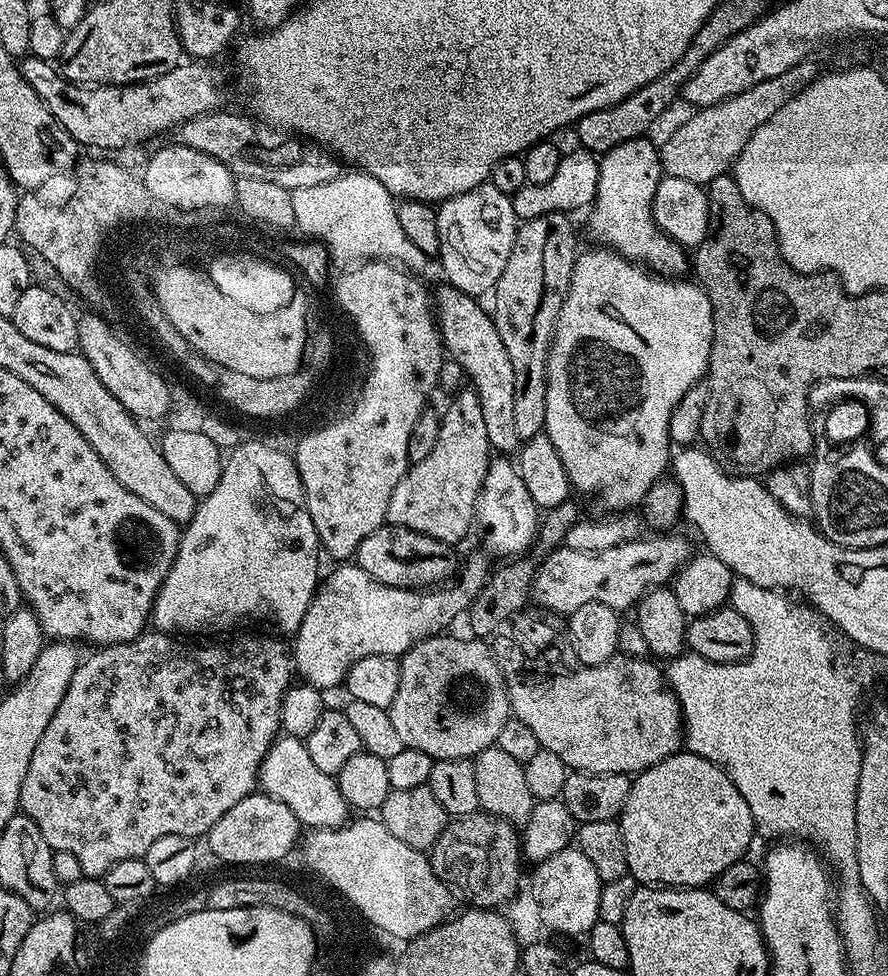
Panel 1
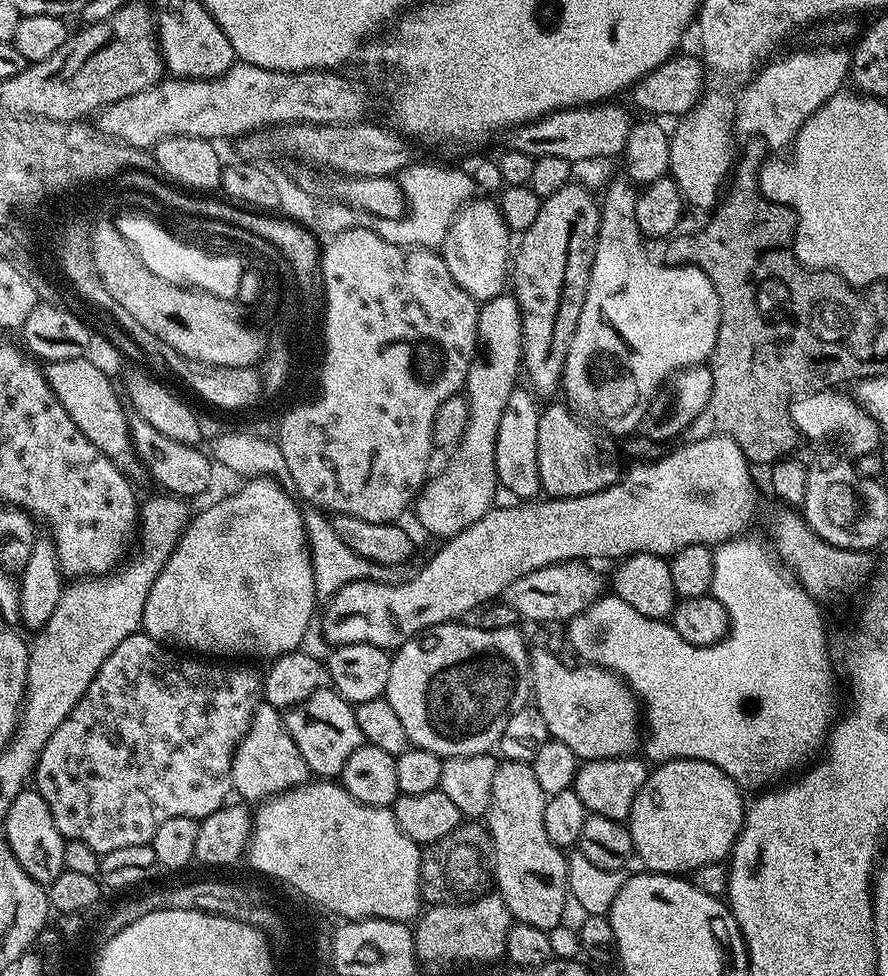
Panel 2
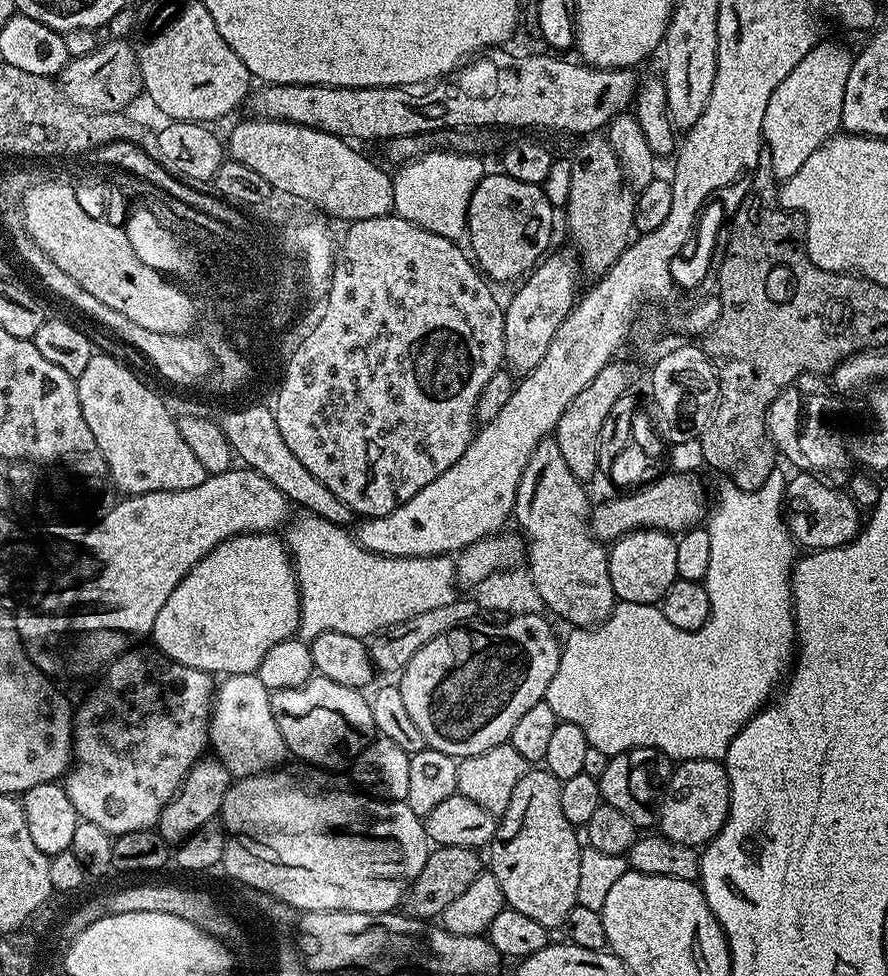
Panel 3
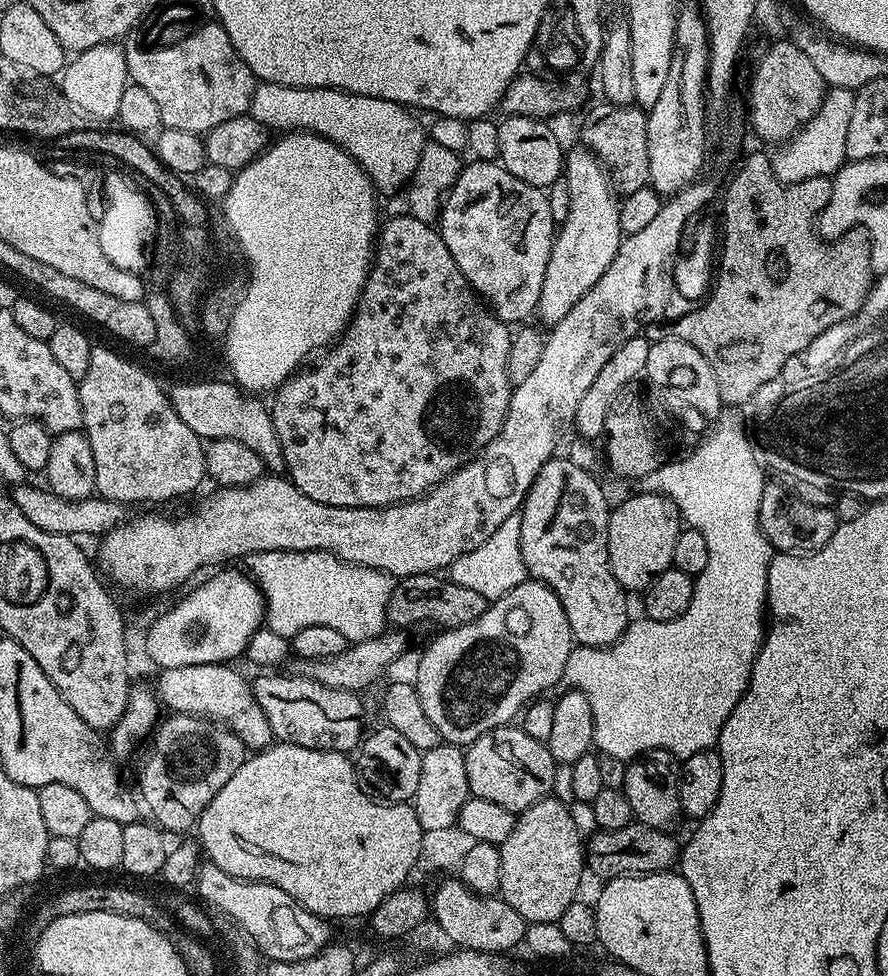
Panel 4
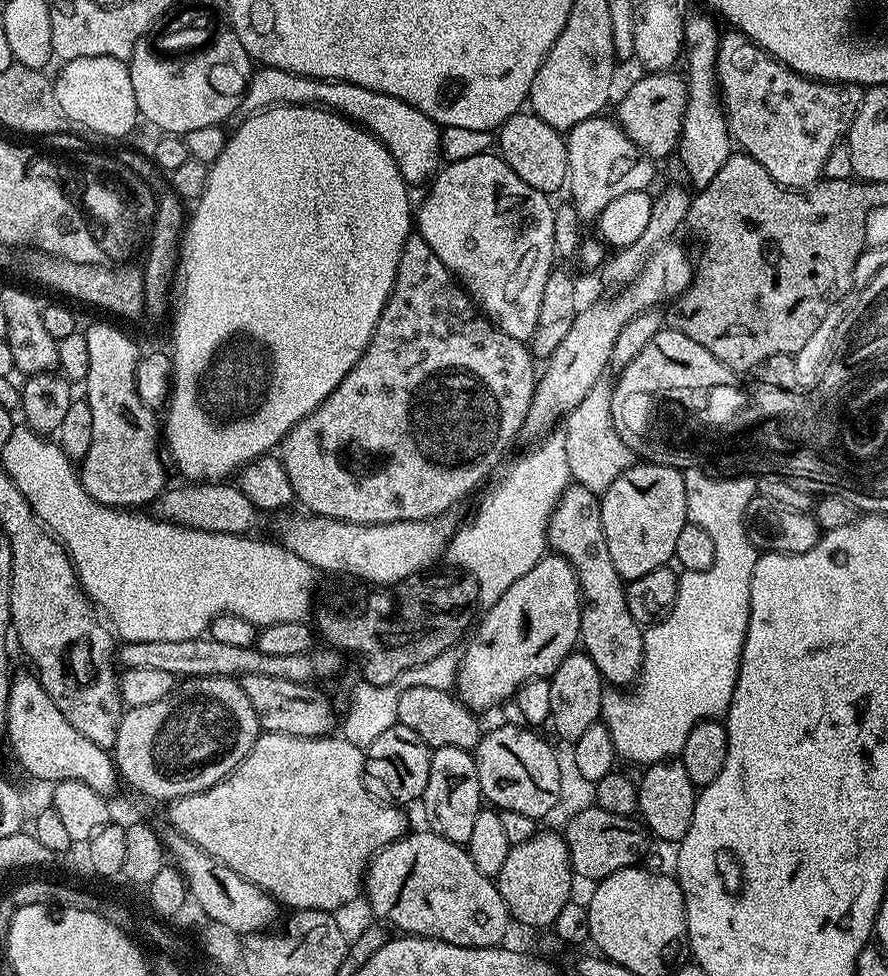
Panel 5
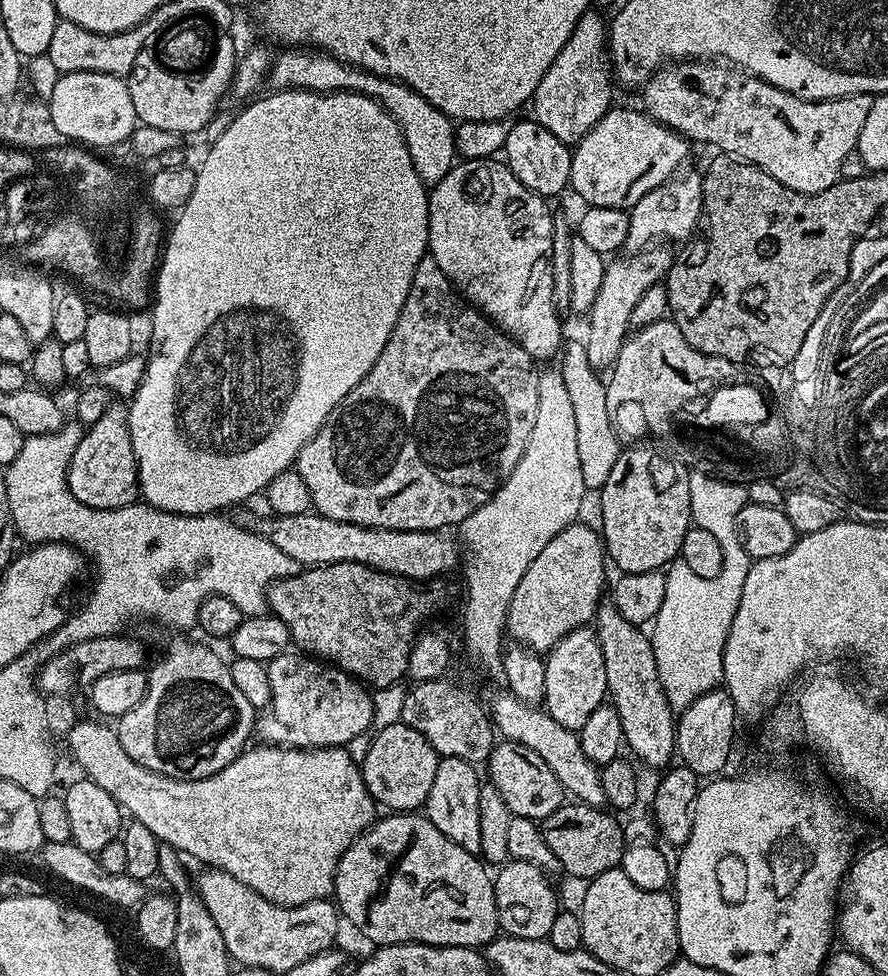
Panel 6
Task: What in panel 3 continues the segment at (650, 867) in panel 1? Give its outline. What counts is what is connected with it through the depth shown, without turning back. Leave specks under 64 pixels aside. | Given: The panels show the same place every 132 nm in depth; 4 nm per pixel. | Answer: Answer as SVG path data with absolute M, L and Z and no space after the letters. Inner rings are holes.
M685 760L675 765L658 805L658 832L694 849L708 844L722 830L730 810L728 769L718 760Z

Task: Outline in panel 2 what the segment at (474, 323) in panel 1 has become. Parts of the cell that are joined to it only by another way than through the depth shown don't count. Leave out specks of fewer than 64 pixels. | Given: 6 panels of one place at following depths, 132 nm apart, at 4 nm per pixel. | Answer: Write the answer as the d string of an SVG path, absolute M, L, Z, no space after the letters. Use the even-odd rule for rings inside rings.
M517 386L510 394L508 410L498 422L498 436L494 450L496 478L501 489L513 492L515 499L528 502L541 495L538 474L538 418L542 411L537 397L527 387ZM525 388L525 389L524 389ZM536 403L538 403L536 405Z

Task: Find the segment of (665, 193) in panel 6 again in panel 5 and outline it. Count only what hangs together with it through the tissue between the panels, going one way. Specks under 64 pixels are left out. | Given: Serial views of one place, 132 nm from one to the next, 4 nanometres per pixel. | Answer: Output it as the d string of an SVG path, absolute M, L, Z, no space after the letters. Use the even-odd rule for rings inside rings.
M707 11L704 12L696 12L693 16L691 13L685 19L682 49L683 59L688 59L688 101L684 111L684 125L680 131L678 157L680 156L680 164L684 167L689 182L696 190L707 186L710 178L714 178L714 174L722 170L722 162L726 162L726 158L734 152L734 141L728 130L728 115L724 112L720 86L716 83L716 59L722 32L721 29L716 29L717 21Z

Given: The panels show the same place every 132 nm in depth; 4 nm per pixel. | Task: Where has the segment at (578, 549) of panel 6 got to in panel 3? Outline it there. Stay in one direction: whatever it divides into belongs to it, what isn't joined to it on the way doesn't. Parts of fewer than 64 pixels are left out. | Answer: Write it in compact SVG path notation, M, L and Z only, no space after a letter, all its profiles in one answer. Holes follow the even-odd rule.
M540 614L509 615L504 620L505 624L484 624L481 628L461 626L454 630L446 630L446 634L438 634L438 638L426 642L426 646L422 646L422 650L418 650L418 654L414 654L414 658L410 658L410 662L403 672L399 673L398 687L402 694L402 702L406 705L407 712L410 713L410 719L414 722L414 726L418 726L418 730L422 730L422 738L427 747L442 750L442 754L447 756L463 758L482 754L482 750L490 750L499 744L509 743L514 726L518 723L518 718L522 718L522 714L526 714L526 710L530 710L530 706L544 700L550 680L554 678L555 670L558 669L562 644L559 639L556 641L555 630L543 618L544 616Z

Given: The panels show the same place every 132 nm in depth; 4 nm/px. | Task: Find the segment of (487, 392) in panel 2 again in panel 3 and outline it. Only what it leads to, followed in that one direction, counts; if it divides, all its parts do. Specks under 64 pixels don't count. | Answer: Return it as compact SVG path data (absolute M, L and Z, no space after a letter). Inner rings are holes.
M545 255L540 263L523 277L519 285L521 288L513 294L512 301L504 308L504 358L507 367L516 374L527 374L530 370L534 370L534 366L538 366L538 362L542 362L546 349L550 347L550 338L554 338L558 326L562 326L562 322L572 311L572 305L578 299L578 291L576 292L577 261L573 257L571 260L568 256L552 255Z

